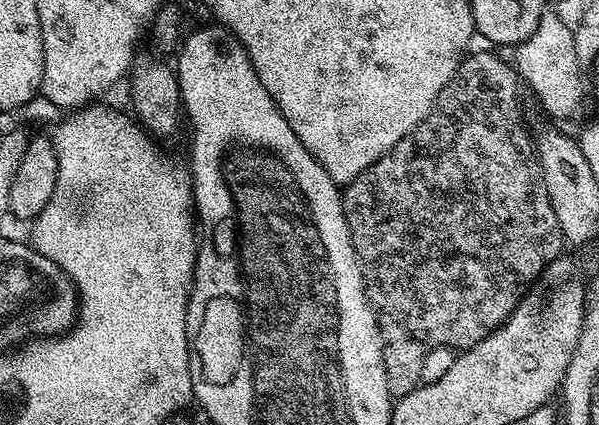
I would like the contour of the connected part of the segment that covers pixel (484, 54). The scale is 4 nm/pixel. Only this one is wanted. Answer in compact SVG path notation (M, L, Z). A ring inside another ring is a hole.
M475 51L466 54L462 59L459 69L434 101L428 117L410 135L403 137L389 152L379 157L379 161L375 161L366 171L359 173L359 177L352 179L343 191L345 220L349 226L349 235L353 239L357 262L361 264L361 274L365 277L365 296L369 298L369 305L377 317L387 385L389 394L393 397L411 393L414 387L418 386L420 363L428 351L436 347L474 347L479 341L486 339L516 309L527 285L532 284L533 280L562 254L561 226L547 197L547 185L543 185L543 173L534 140L529 140L529 131L524 127L525 119L521 116L522 80L517 71L509 63L508 67L499 56L492 55L489 51Z

